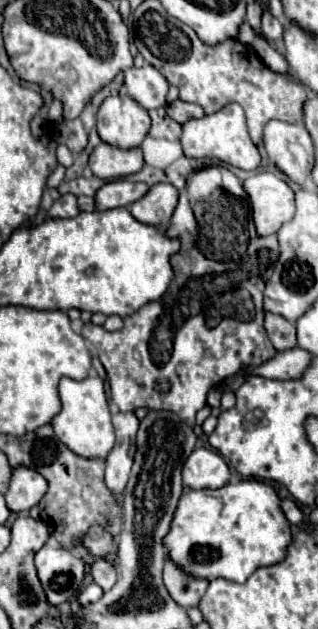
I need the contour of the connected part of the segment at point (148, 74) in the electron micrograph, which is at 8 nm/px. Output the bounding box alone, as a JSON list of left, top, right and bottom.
[124,63,168,111]

